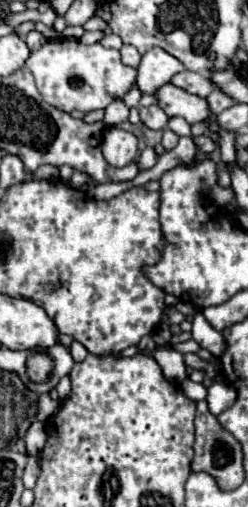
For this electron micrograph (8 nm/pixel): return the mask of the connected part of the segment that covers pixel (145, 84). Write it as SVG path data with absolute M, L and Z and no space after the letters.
M152 48L142 56L142 62L138 66L138 88L142 92L152 94L156 86L168 84L172 76L182 70L184 70L184 64L178 58L174 58L162 48Z

